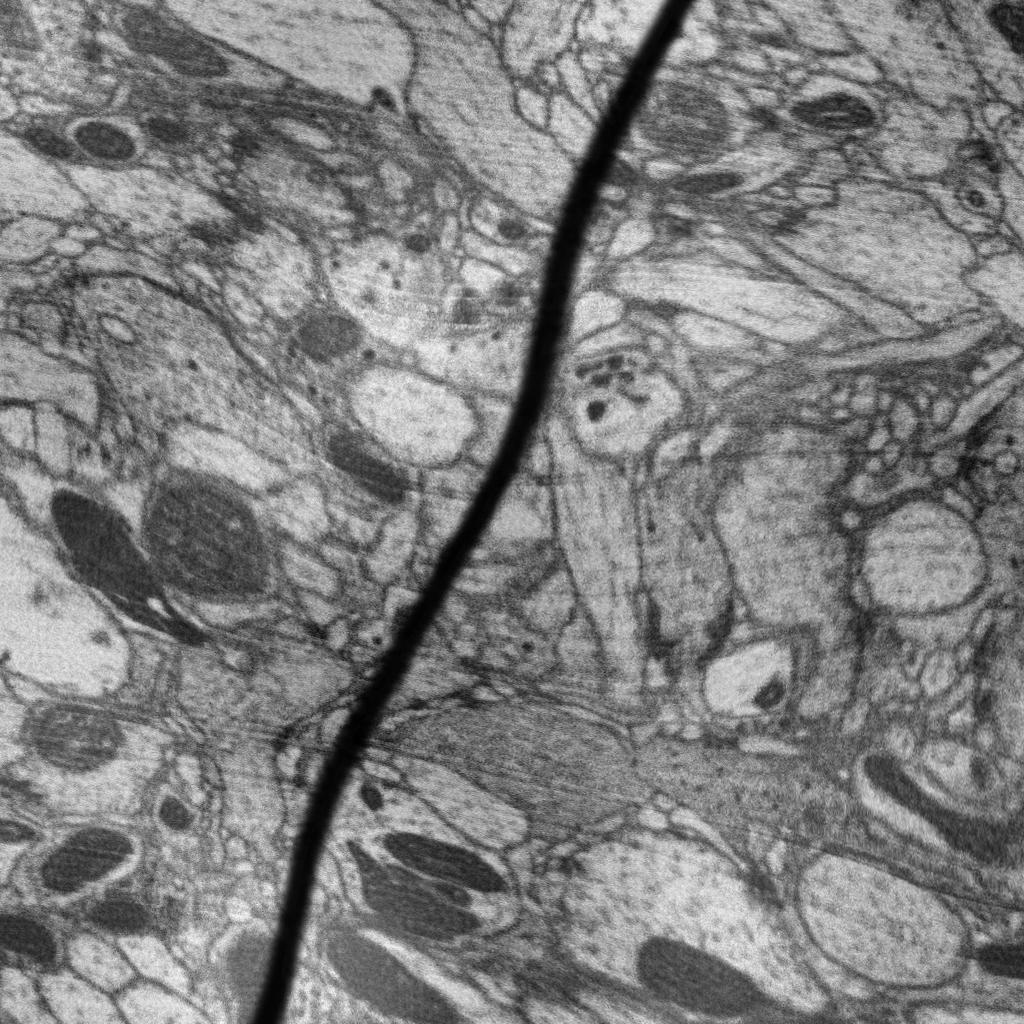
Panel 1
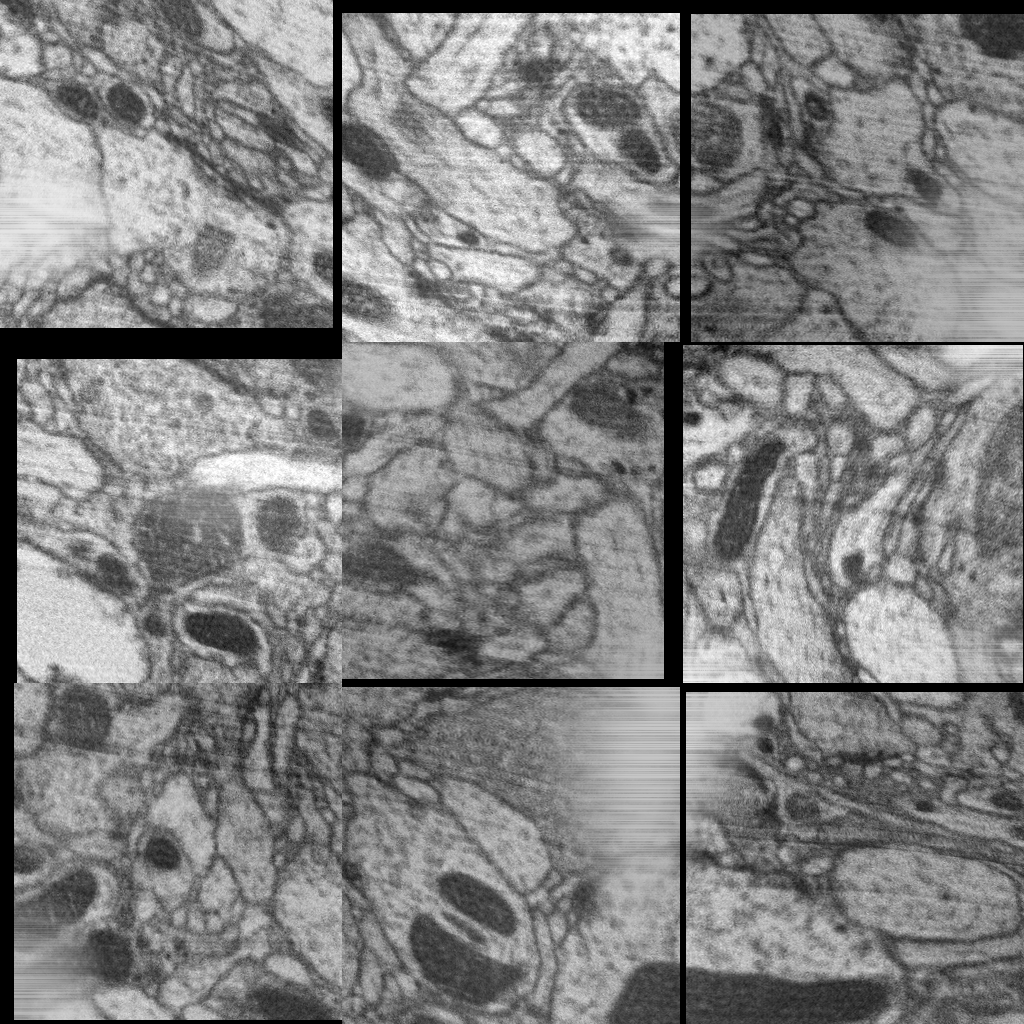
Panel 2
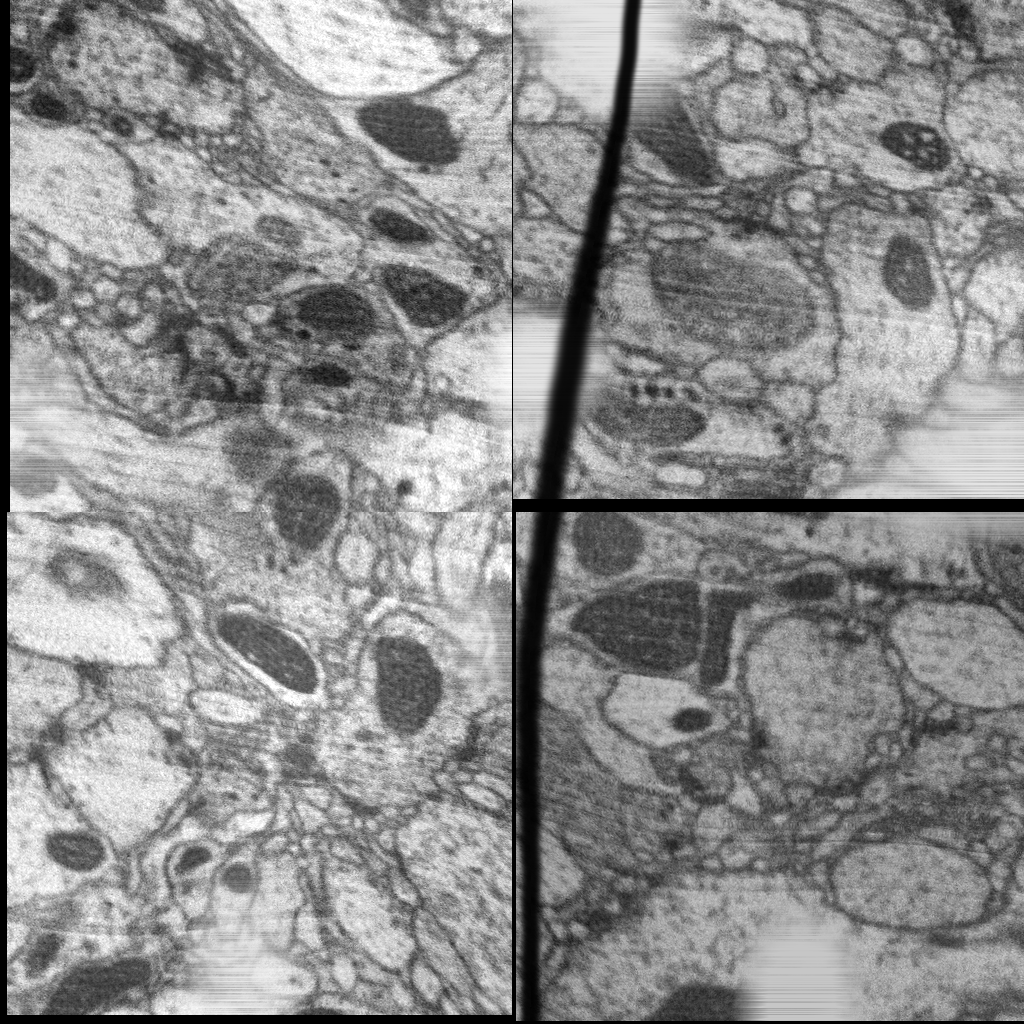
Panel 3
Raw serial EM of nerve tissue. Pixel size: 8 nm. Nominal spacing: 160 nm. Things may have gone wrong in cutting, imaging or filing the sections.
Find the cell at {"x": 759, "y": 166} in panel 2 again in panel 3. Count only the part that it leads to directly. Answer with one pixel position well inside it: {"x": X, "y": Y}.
{"x": 770, "y": 107}

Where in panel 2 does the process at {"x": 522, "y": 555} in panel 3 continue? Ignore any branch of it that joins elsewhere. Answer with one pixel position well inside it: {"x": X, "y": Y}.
{"x": 473, "y": 497}

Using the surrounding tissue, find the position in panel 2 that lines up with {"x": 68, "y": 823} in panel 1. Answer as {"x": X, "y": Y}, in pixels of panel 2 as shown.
{"x": 45, "y": 846}

